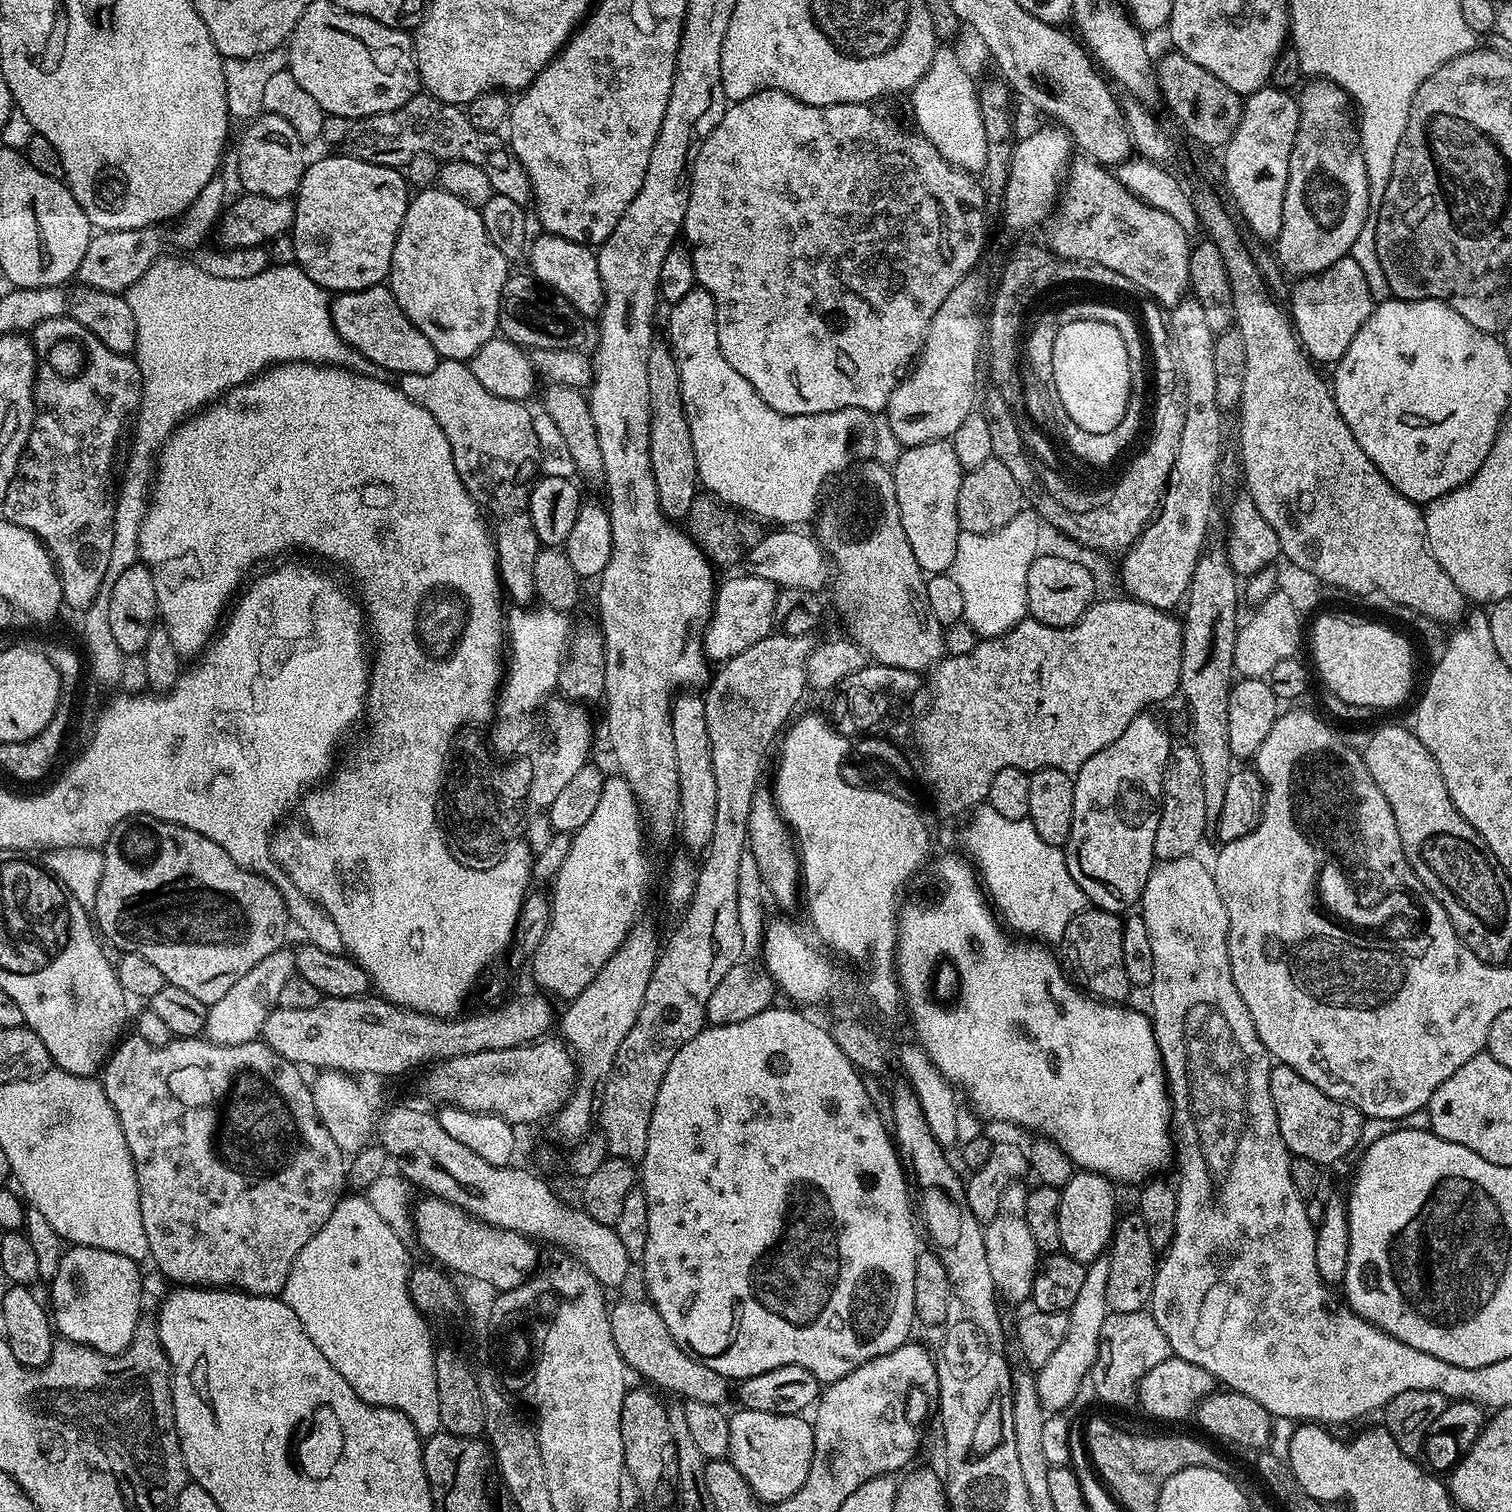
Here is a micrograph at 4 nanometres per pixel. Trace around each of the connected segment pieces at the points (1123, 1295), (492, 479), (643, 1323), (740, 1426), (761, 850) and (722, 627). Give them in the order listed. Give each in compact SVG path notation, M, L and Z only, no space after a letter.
M1132 1210L1129 1216L1121 1215L1116 1221L1116 1229L1112 1235L1110 1251L1107 1253L1110 1262L1110 1278L1106 1281L1106 1302L1113 1312L1143 1312L1152 1303L1154 1278L1158 1263L1158 1249L1152 1245L1150 1230L1146 1230L1146 1222L1139 1211Z
M441 359L434 370L426 374L400 376L398 387L406 398L410 398L410 402L422 406L422 410L426 410L430 418L442 426L442 434L446 434L446 442L450 442L450 450L454 454L454 470L458 470L458 478L462 478L462 486L466 486L470 498L476 500L490 520L492 515L496 568L500 571L503 591L507 597L509 594L515 605L531 605L536 600L534 562L542 545L538 534L534 534L534 522L530 522L528 513L528 493L537 479L540 462L538 434L534 434L534 416L528 413L529 405L519 400L498 398L498 394L490 394L490 390L478 386L478 378L474 378L471 367L462 360Z
M647 1298L641 1300L620 1300L611 1305L608 1313L610 1330L614 1334L614 1346L618 1346L618 1354L622 1354L625 1365L632 1368L640 1376L645 1376L652 1384L673 1392L673 1397L685 1401L706 1402L723 1405L724 1399L730 1396L730 1381L727 1376L710 1370L703 1360L695 1360L688 1352L683 1352L670 1338L670 1330L666 1330L666 1322L662 1322L662 1314Z
M740 1408L733 1411L728 1417L728 1425L730 1426L730 1446L728 1447L727 1459L732 1461L732 1464L738 1470L738 1474L742 1474L742 1478L746 1478L746 1482L750 1486L750 1490L756 1492L756 1497L765 1505L771 1506L781 1504L786 1498L790 1498L794 1494L798 1494L798 1490L802 1490L802 1482L806 1482L806 1474L810 1474L810 1462L814 1458L814 1430L811 1423L803 1415L787 1416L786 1414L766 1414L762 1410L750 1410L749 1408Z
M757 787L750 802L750 824L748 826L747 849L754 854L758 866L758 874L766 889L767 895L777 900L784 908L792 908L798 904L798 893L802 888L800 874L800 857L794 847L794 837L780 812L776 802L767 787Z
M749 574L732 576L729 580L721 579L712 597L712 615L703 625L702 643L704 654L712 662L723 662L742 654L754 642L762 642L762 638L773 635L774 602L778 587L774 582L766 581Z

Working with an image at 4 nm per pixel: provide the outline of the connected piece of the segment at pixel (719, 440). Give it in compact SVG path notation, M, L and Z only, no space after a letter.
M699 286L692 288L686 298L671 305L667 311L666 343L672 349L678 366L686 422L690 422L690 442L694 442L696 474L703 491L753 521L772 524L768 526L804 526L800 524L808 519L811 521L817 515L816 499L828 475L847 466L852 435L856 428L869 427L869 413L860 408L843 408L805 416L778 414L778 410L766 406L766 402L758 398L758 390L754 390L754 386L750 386L750 382L746 382L746 378L742 378L742 374L726 362L718 346L714 298L706 289Z

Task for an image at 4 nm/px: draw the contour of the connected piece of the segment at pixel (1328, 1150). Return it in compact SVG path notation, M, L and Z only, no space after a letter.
M1276 1064L1273 1067L1270 1074L1270 1098L1274 1098L1282 1142L1286 1142L1292 1156L1310 1158L1310 1162L1327 1166L1342 1159L1352 1147L1361 1143L1365 1116L1354 1106L1322 1094L1318 1086L1306 1082L1306 1078L1290 1070L1290 1066Z

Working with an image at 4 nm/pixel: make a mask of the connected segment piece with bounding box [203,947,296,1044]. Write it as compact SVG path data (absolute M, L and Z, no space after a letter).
M287 947L274 950L274 954L266 954L254 970L249 970L218 998L208 1009L208 1017L204 1023L203 1035L214 1044L241 1044L257 1039L264 1031L264 1023L268 1013L278 1005L278 994L282 994L282 986L290 982L296 971L296 957Z

